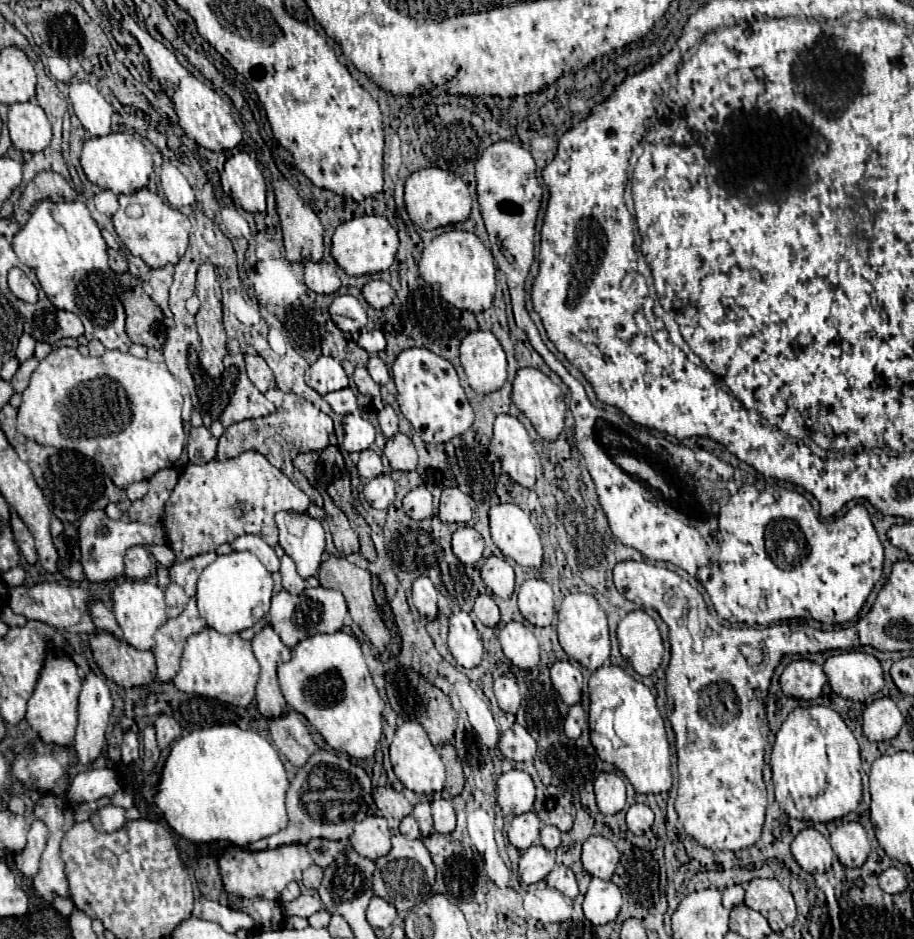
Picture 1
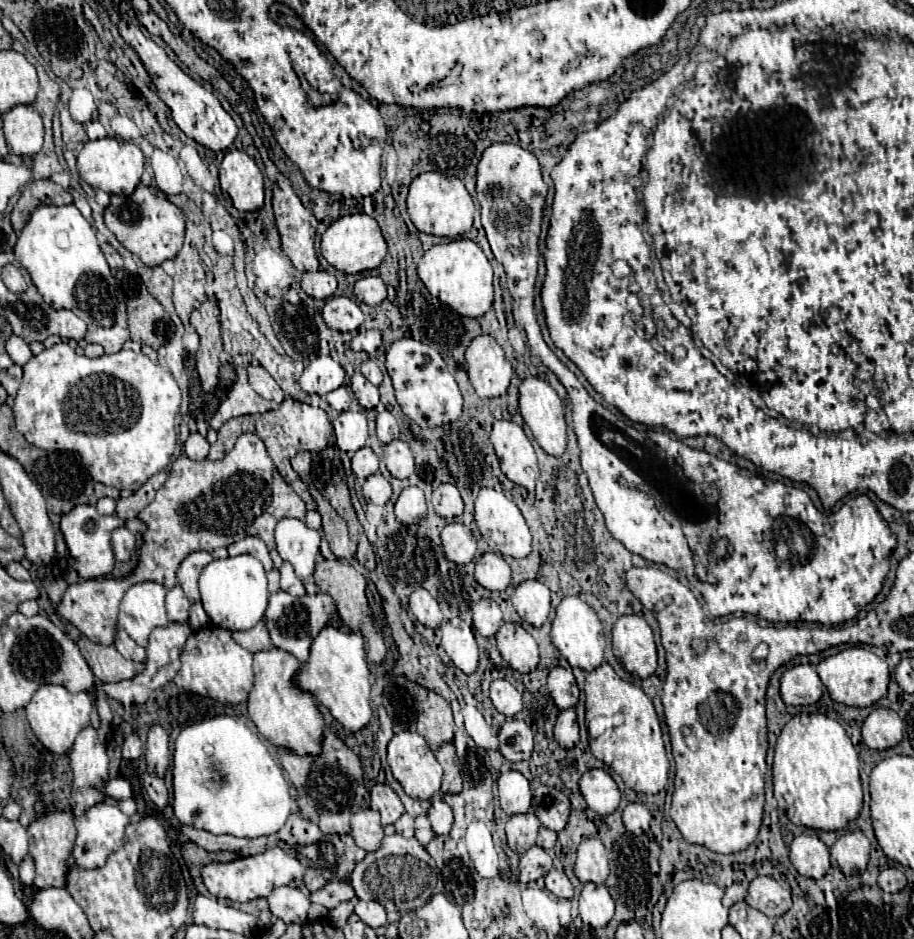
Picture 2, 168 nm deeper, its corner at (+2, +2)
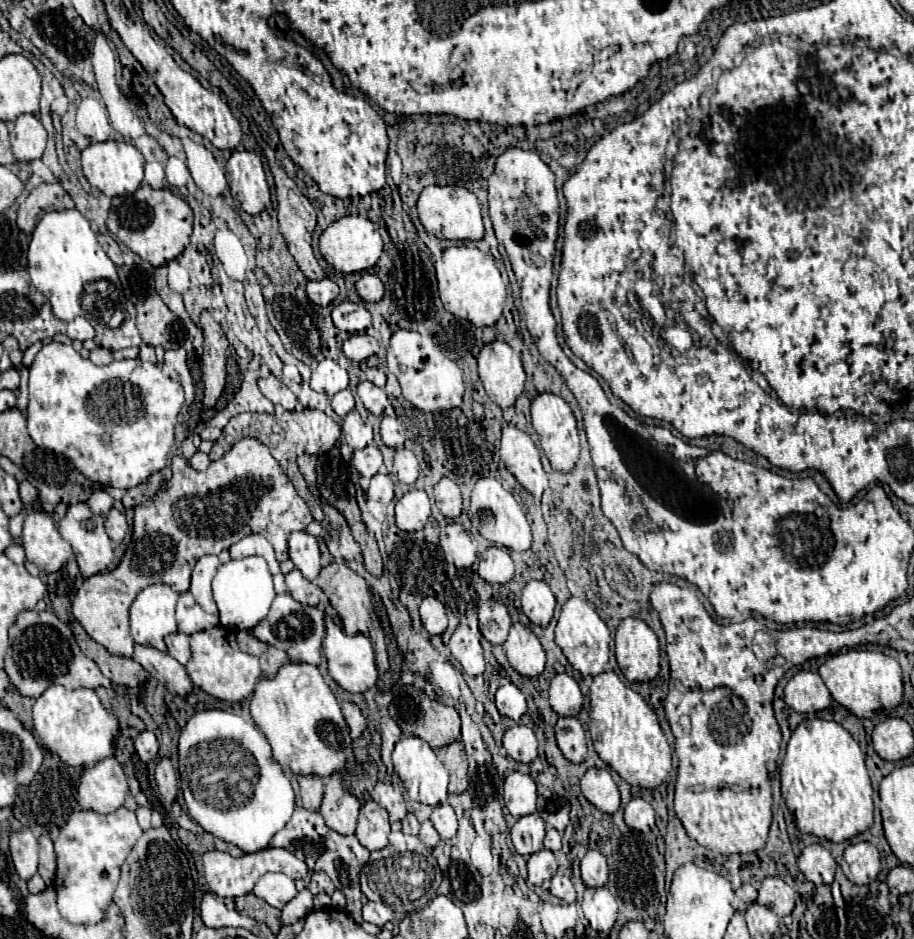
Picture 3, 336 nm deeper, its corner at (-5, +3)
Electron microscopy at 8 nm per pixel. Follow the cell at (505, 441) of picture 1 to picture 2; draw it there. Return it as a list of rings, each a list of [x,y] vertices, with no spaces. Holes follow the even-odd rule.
[[[495,421],[489,439],[499,457],[501,471],[513,483],[533,491],[539,479],[539,467],[533,445],[525,437],[523,429],[513,421]]]

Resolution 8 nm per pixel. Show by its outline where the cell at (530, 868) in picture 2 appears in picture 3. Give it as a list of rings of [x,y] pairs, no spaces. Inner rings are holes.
[[[540,850],[532,856],[528,856],[528,884],[530,886],[542,886],[546,880],[550,880],[556,874],[556,858],[550,850]]]

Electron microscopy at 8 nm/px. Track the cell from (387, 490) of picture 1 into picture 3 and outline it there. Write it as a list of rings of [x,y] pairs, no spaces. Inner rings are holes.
[[[378,472],[366,490],[368,500],[378,500],[382,504],[390,504],[394,500],[394,482],[386,472]]]

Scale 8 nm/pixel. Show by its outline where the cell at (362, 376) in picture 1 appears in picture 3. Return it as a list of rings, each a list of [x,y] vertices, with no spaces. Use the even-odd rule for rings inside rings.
[[[364,380],[364,382],[358,384],[358,396],[360,396],[360,400],[362,400],[362,404],[366,406],[368,412],[384,414],[388,398],[386,398],[386,392],[382,388],[378,388],[372,382]]]

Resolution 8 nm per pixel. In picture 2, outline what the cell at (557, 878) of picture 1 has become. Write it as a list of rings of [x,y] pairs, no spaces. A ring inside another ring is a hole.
[[[551,869],[547,875],[545,875],[545,887],[557,895],[557,897],[565,897],[565,899],[571,899],[573,897],[573,885],[569,881],[569,877],[565,875],[565,871],[557,871],[557,869]]]

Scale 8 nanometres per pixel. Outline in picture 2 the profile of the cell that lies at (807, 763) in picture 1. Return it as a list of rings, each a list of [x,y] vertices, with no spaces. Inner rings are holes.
[[[801,713],[791,717],[781,729],[775,745],[773,761],[773,785],[779,809],[783,809],[791,823],[805,825],[809,829],[837,831],[853,821],[863,807],[863,791],[859,779],[859,757],[845,729],[831,717],[823,713]]]

